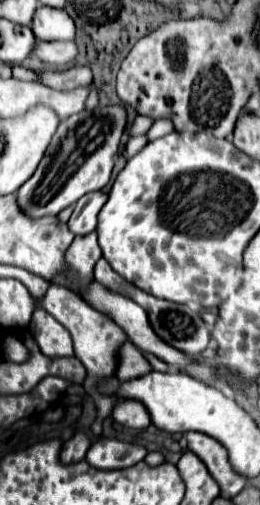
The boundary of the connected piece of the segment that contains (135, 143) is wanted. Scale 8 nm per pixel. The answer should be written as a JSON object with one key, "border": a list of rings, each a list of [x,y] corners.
{"border":[[[139,135],[139,137],[131,137],[129,139],[129,143],[127,143],[127,147],[125,147],[125,151],[123,151],[123,155],[125,155],[125,159],[131,159],[135,153],[139,153],[143,147],[147,145],[147,139],[145,139],[145,135]]]}

